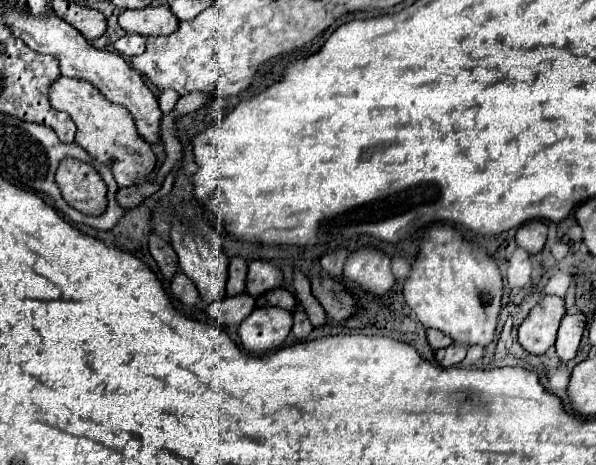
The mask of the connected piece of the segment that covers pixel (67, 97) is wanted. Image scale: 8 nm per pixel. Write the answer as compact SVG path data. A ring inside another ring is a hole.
M62 76L50 88L50 102L54 108L70 114L70 118L78 128L76 144L80 144L92 158L100 160L106 166L112 166L112 174L118 186L132 186L138 178L146 178L154 170L156 156L152 148L138 134L132 114L124 106L106 100L96 86L88 84L86 80Z

